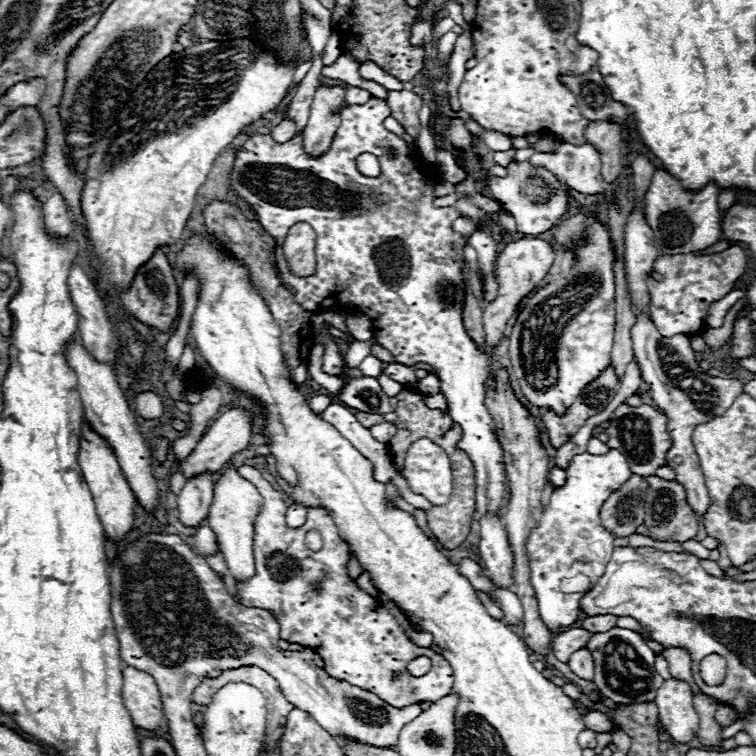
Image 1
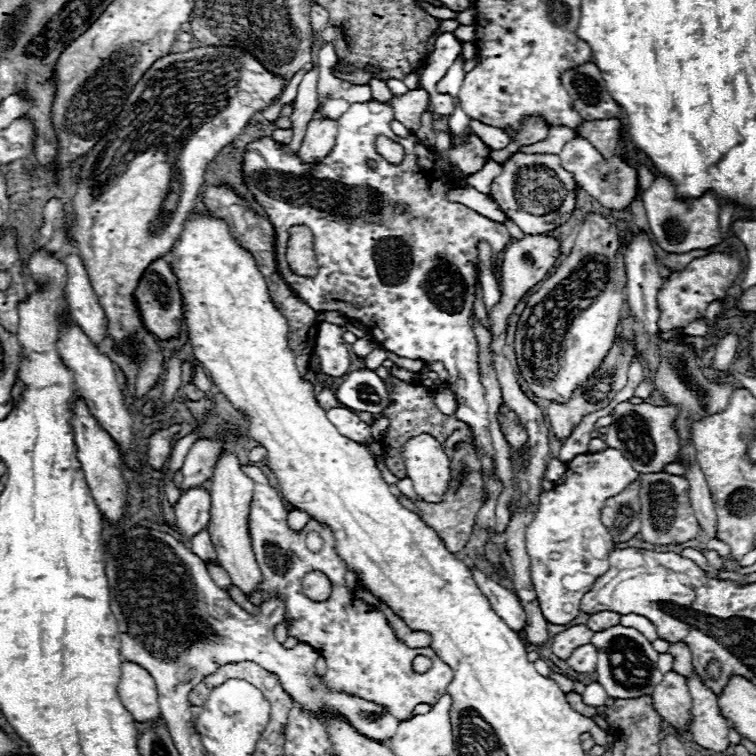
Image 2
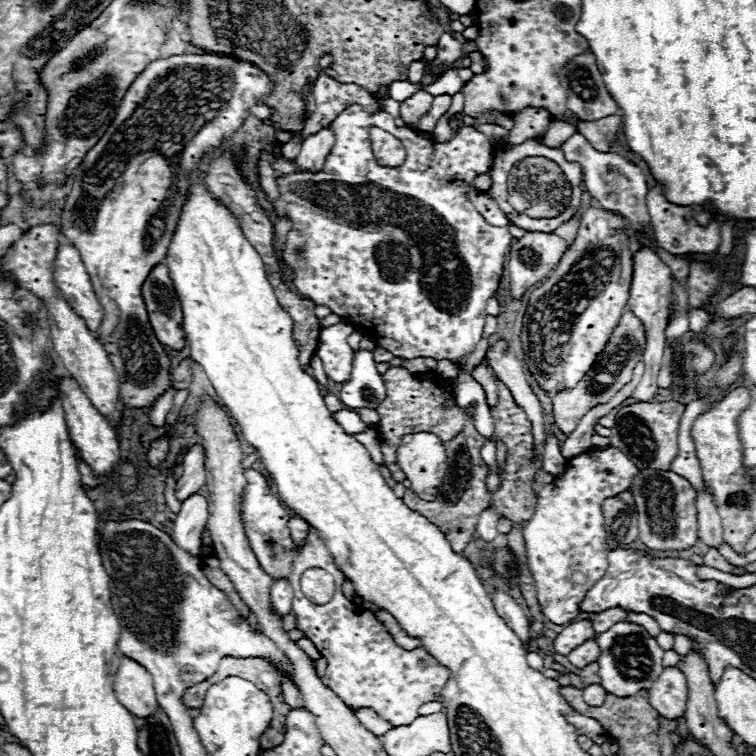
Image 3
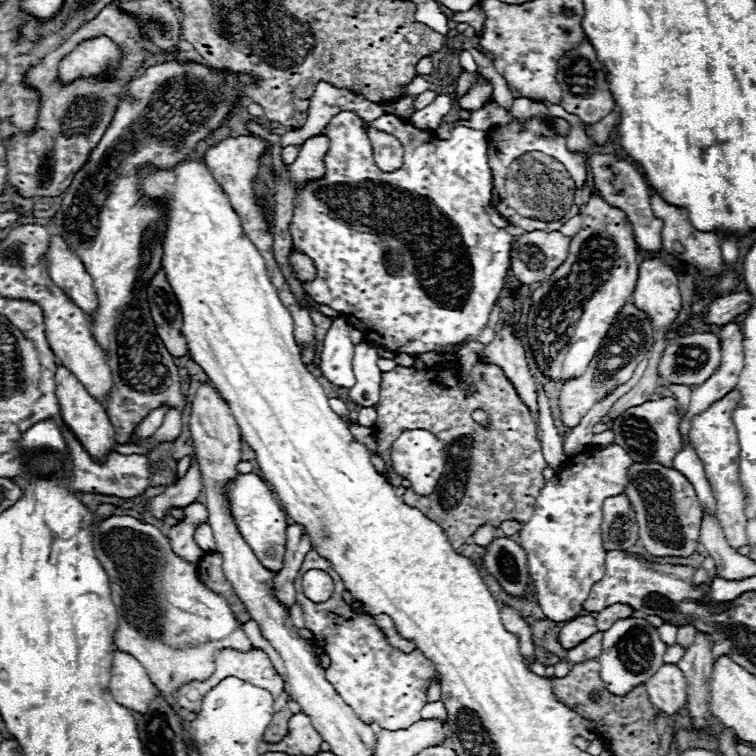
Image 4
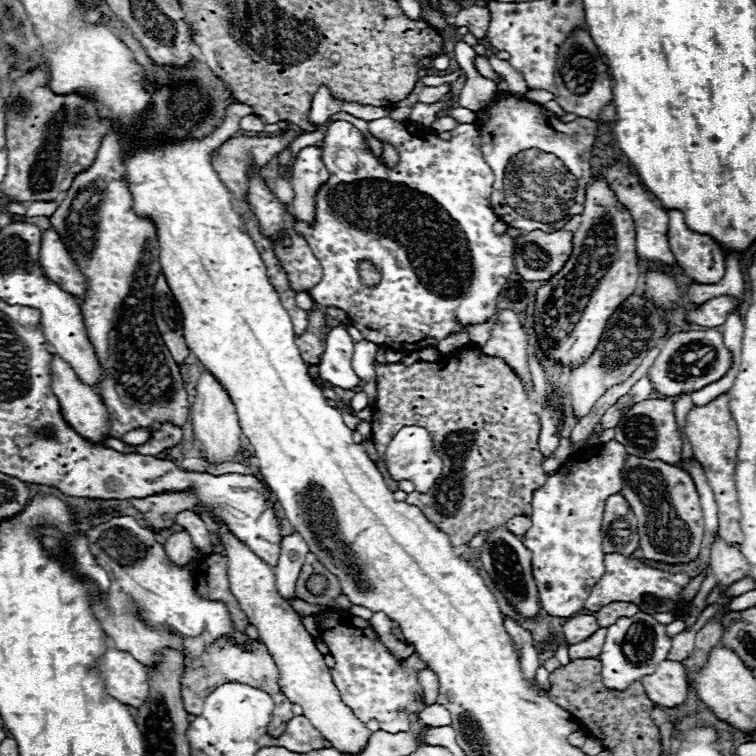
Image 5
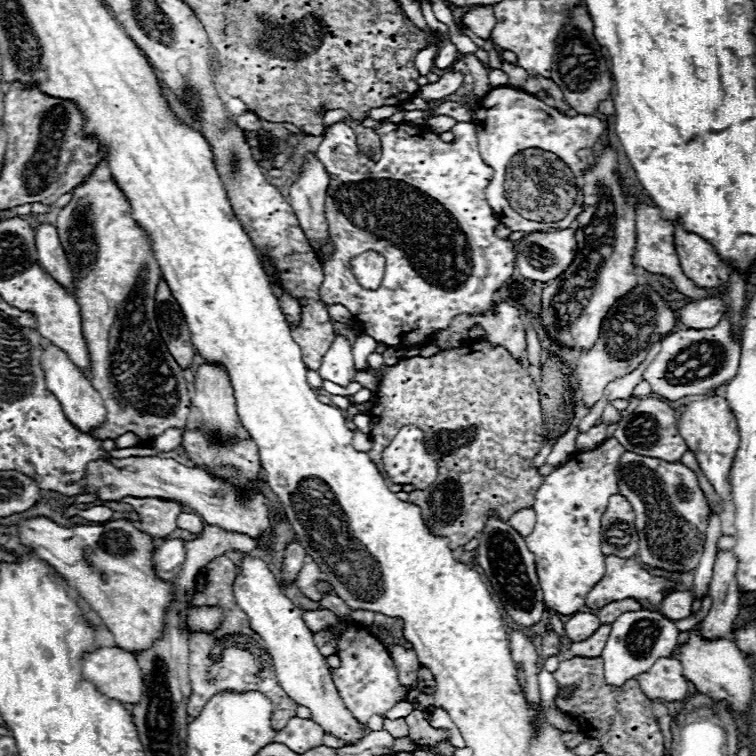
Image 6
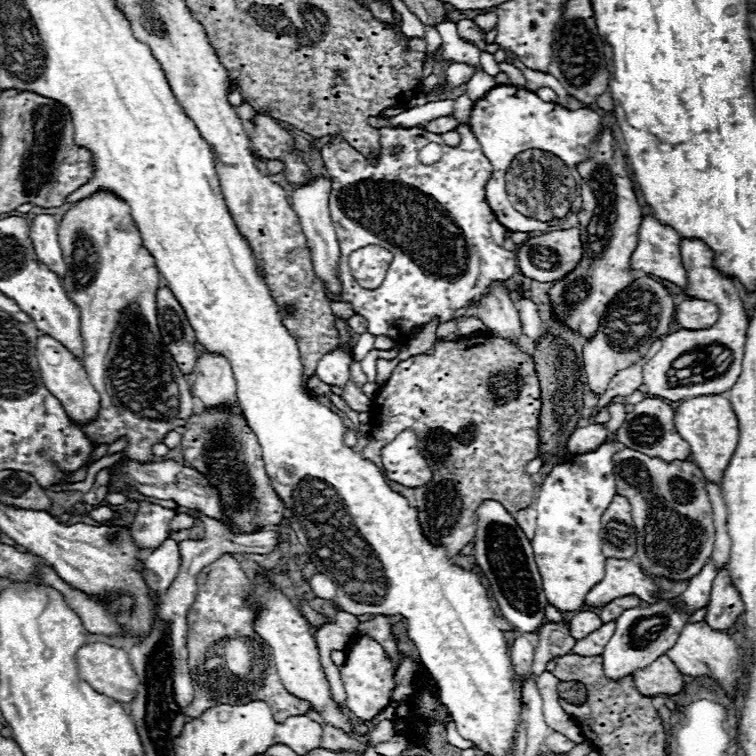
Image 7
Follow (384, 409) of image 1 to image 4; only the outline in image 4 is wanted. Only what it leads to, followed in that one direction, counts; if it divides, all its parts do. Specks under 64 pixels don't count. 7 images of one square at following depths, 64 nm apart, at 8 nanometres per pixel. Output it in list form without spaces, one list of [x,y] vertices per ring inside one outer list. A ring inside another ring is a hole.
[[[362,342],[354,350],[354,376],[356,384],[348,388],[346,400],[356,406],[376,406],[380,402],[380,370],[376,366],[378,346]]]

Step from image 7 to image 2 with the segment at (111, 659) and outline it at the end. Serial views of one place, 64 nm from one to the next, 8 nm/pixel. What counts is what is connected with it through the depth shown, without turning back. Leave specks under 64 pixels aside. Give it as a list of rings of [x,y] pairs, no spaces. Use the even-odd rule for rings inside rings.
[[[122,664],[118,696],[136,722],[156,722],[160,718],[158,690],[154,678],[138,664]]]

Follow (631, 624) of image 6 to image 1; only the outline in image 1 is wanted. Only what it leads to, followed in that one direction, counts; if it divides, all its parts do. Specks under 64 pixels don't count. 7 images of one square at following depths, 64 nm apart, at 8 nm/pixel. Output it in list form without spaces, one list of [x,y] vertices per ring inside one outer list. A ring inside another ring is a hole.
[[[612,628],[602,634],[594,634],[586,648],[594,658],[594,686],[600,694],[616,704],[642,704],[652,702],[656,690],[662,686],[662,678],[654,670],[654,652],[644,644],[644,640],[624,628]]]

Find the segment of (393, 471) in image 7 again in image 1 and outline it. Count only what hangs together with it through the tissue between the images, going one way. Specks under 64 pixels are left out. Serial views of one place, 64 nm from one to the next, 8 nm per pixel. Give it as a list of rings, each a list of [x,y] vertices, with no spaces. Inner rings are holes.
[[[416,440],[410,444],[404,468],[398,472],[402,478],[408,480],[410,490],[414,494],[424,496],[434,506],[446,504],[452,492],[452,474],[450,474],[450,460],[444,450],[430,440]]]

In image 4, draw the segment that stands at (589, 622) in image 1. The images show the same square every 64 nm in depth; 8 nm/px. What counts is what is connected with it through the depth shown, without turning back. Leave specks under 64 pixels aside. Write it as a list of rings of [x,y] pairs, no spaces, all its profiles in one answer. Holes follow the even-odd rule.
[[[614,604],[614,606],[608,606],[604,608],[602,612],[596,612],[594,618],[596,618],[596,628],[600,632],[608,630],[616,620],[622,620],[622,618],[630,618],[632,616],[632,608],[628,608],[626,604]]]

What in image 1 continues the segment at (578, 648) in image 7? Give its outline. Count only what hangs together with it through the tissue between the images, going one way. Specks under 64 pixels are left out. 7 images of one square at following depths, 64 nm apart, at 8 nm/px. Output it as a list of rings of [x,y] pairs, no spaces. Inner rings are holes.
[[[586,648],[576,650],[576,652],[570,656],[568,666],[570,666],[570,670],[572,670],[576,676],[580,676],[580,678],[584,678],[584,680],[592,680],[592,676],[594,676],[592,654],[590,654]]]

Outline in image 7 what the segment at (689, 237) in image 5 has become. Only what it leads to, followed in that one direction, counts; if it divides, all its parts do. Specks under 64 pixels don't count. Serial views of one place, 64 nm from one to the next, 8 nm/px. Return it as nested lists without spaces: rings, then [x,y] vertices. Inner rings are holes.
[[[680,238],[680,256],[682,266],[688,276],[690,288],[686,290],[688,296],[700,300],[712,300],[720,308],[718,322],[706,330],[678,330],[662,338],[662,348],[652,356],[644,366],[644,384],[648,384],[648,394],[668,398],[672,402],[692,396],[706,396],[708,392],[726,392],[738,380],[742,372],[742,358],[744,358],[744,342],[746,342],[746,328],[748,316],[742,306],[742,290],[736,282],[714,268],[714,252],[696,238]],[[688,356],[688,368],[692,374],[700,374],[700,378],[668,378],[672,362]]]

